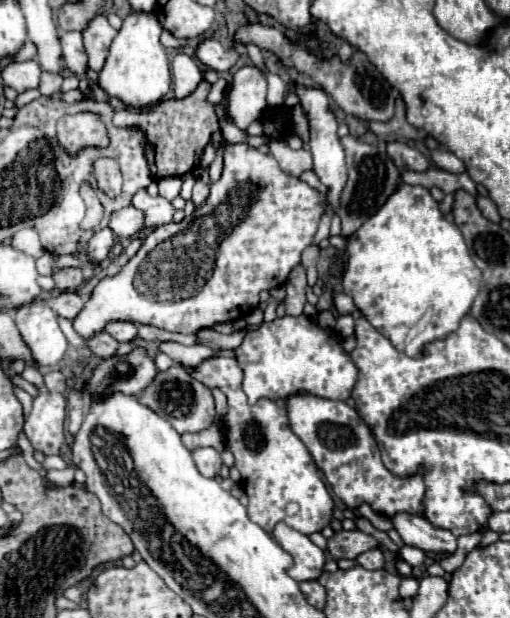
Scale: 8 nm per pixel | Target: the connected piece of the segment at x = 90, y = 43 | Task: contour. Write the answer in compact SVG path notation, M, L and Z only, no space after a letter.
M96 16L92 20L92 24L86 28L86 32L82 32L84 36L84 46L86 46L86 54L88 54L88 66L96 72L100 72L104 68L110 44L116 36L116 30L108 24L106 16Z

